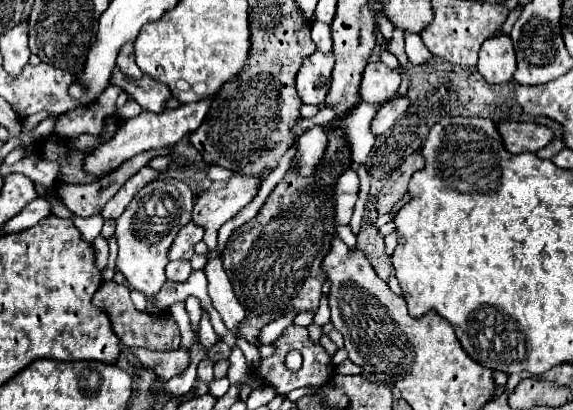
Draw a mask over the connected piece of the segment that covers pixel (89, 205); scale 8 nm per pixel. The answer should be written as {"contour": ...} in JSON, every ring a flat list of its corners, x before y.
{"contour":[[173,145,162,149,151,149,140,153,121,165,110,174,104,176,102,181,94,181,88,185,64,185,56,187,58,195,62,197,64,205,78,217,90,217,102,209,108,199,124,185,124,183,149,161,158,155,169,155]]}

